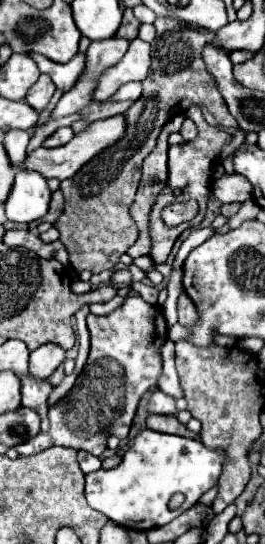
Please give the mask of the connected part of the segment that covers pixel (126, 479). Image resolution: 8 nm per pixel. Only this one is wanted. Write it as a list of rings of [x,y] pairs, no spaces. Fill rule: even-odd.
[[[143,430],[135,438],[135,444],[125,452],[123,462],[117,468],[87,474],[85,496],[93,510],[105,514],[117,524],[123,524],[125,528],[159,528],[197,504],[199,498],[217,484],[223,460],[225,454],[221,450],[211,452],[199,440]],[[175,492],[181,492],[185,502],[177,510],[169,510],[167,502]]]

